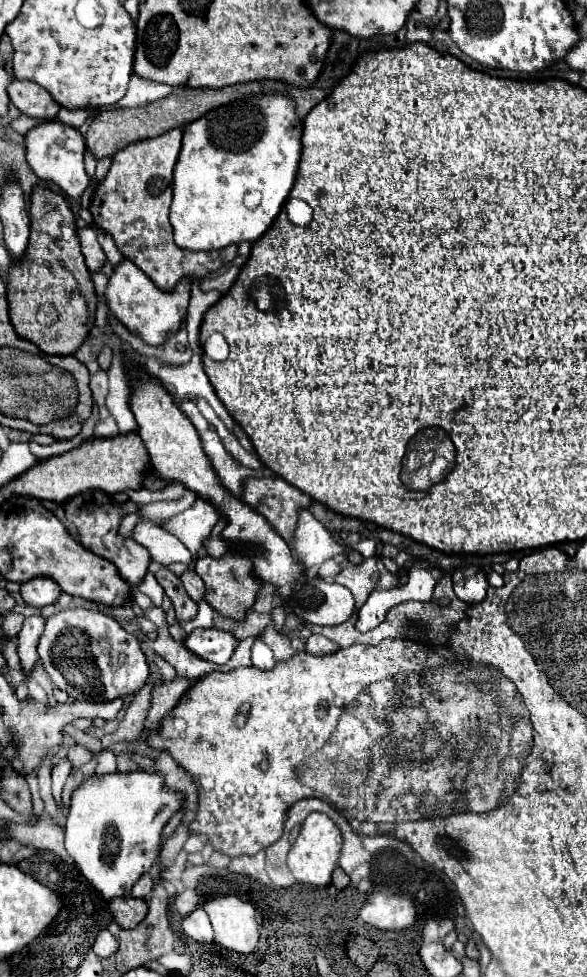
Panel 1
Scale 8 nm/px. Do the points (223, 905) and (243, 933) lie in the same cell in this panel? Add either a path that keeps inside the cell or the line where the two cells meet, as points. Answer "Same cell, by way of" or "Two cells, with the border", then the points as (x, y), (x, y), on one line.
Same cell, by way of (237, 919)

